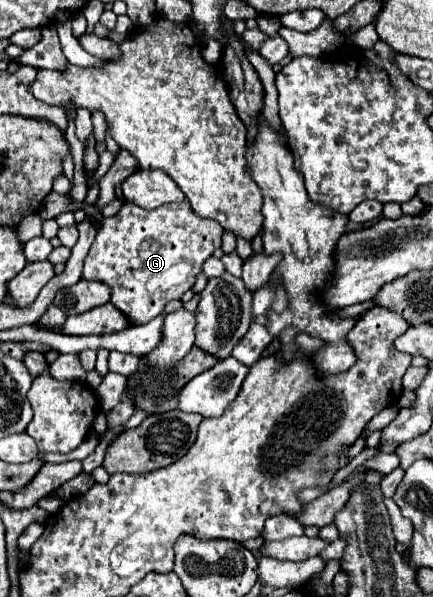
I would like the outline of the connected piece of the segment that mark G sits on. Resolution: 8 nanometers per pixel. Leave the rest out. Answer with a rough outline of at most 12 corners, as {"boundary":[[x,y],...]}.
{"boundary":[[188,201],[102,219],[82,279],[134,325],[222,245]]}

